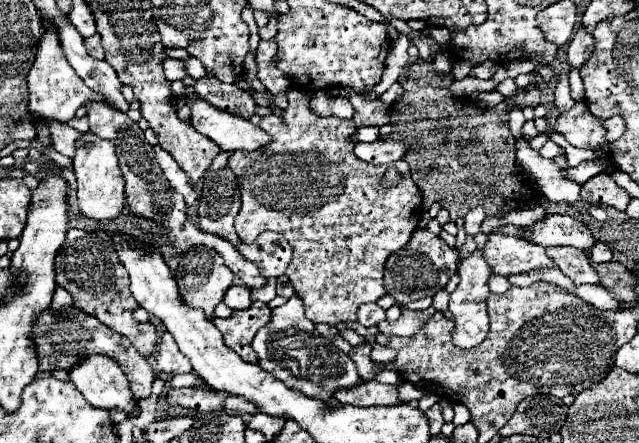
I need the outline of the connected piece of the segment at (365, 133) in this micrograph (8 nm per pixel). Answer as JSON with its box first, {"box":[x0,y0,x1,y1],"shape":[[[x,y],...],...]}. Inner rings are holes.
{"box":[350,127,380,142],"shape":[[[360,127],[350,139],[352,141],[363,141],[363,142],[373,142],[378,140],[380,137],[378,127]]]}

